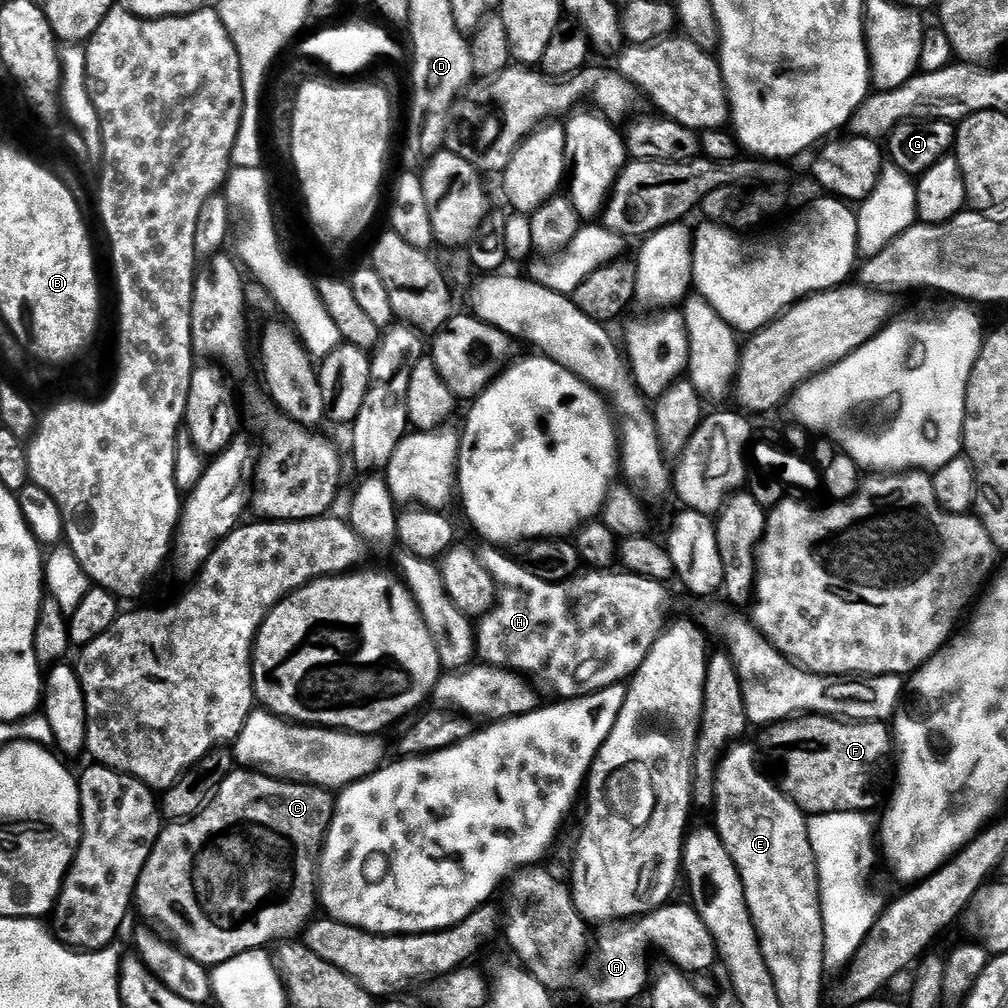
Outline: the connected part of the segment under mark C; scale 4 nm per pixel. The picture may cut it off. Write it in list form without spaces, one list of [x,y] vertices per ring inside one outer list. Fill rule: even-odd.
[[[234,770],[224,779],[222,786],[218,786],[216,795],[197,816],[161,827],[158,842],[154,850],[150,850],[150,858],[146,858],[146,866],[142,866],[142,874],[138,878],[134,901],[135,911],[137,913],[140,911],[140,916],[144,919],[141,921],[159,930],[180,951],[205,966],[215,966],[243,952],[263,949],[266,946],[264,944],[270,940],[274,942],[279,938],[295,937],[313,919],[312,911],[317,911],[318,908],[318,857],[328,833],[328,823],[332,820],[333,807],[333,793],[329,789],[320,788],[317,784],[282,780],[255,770]]]

